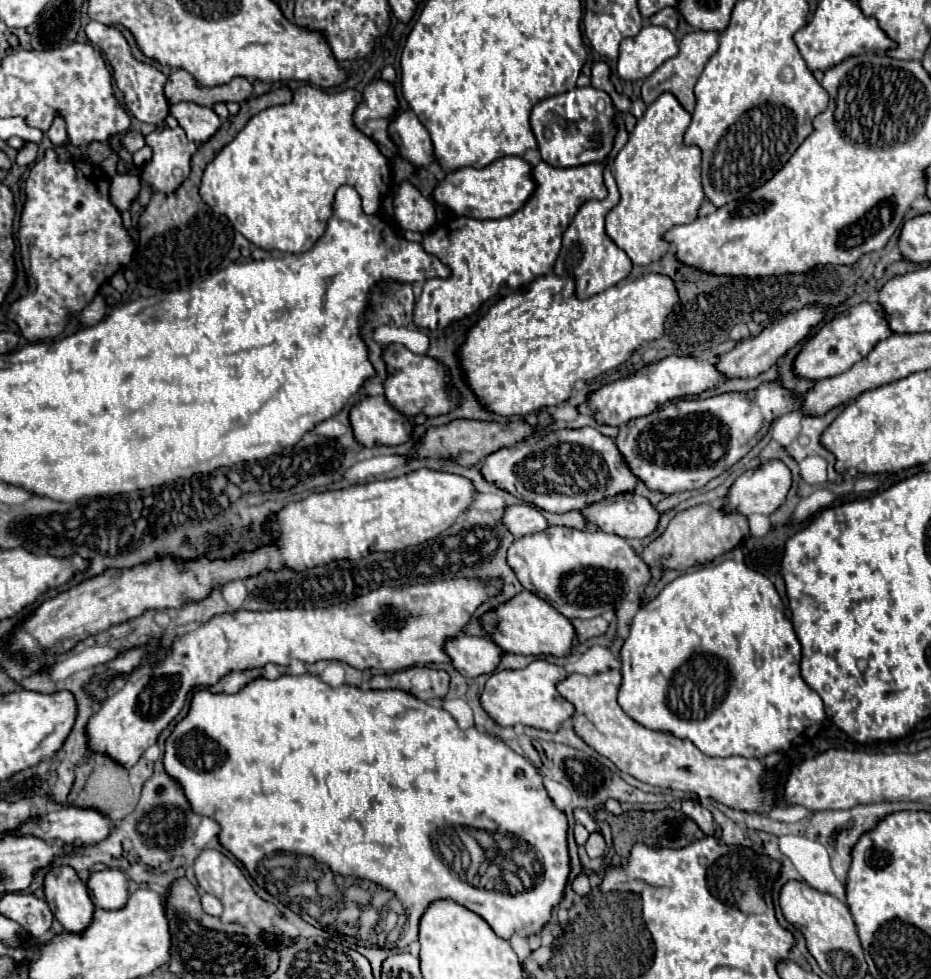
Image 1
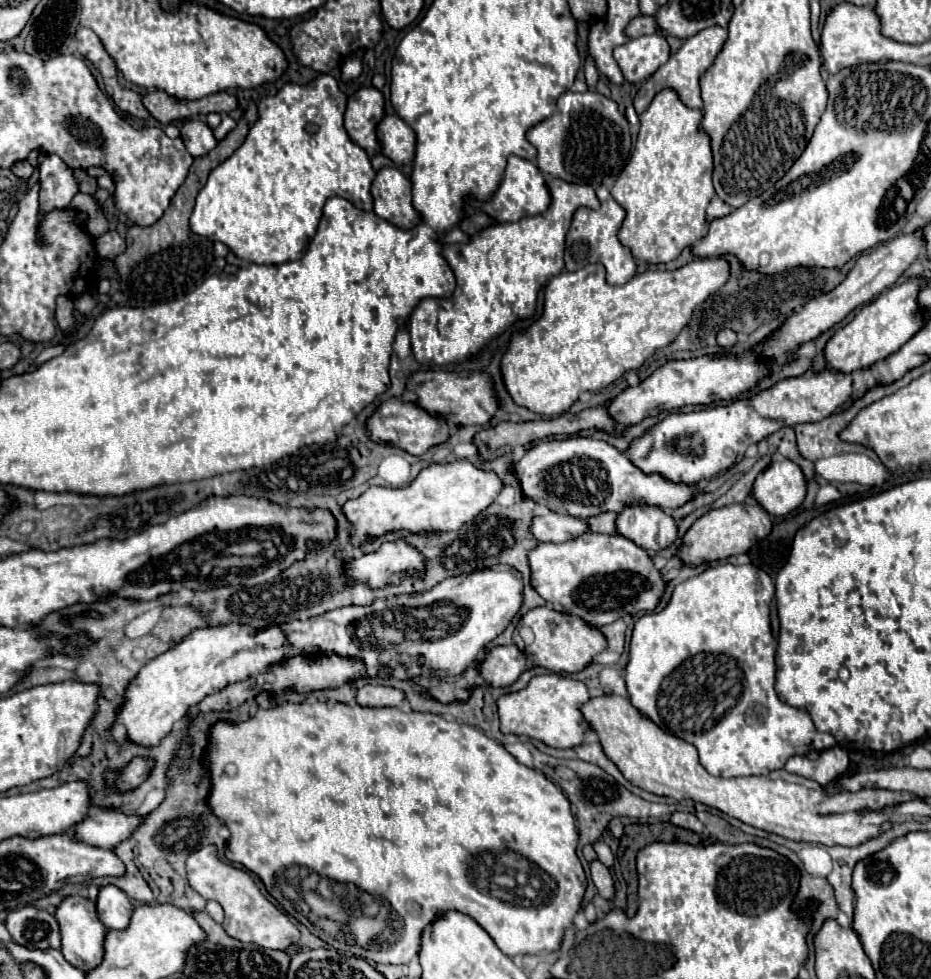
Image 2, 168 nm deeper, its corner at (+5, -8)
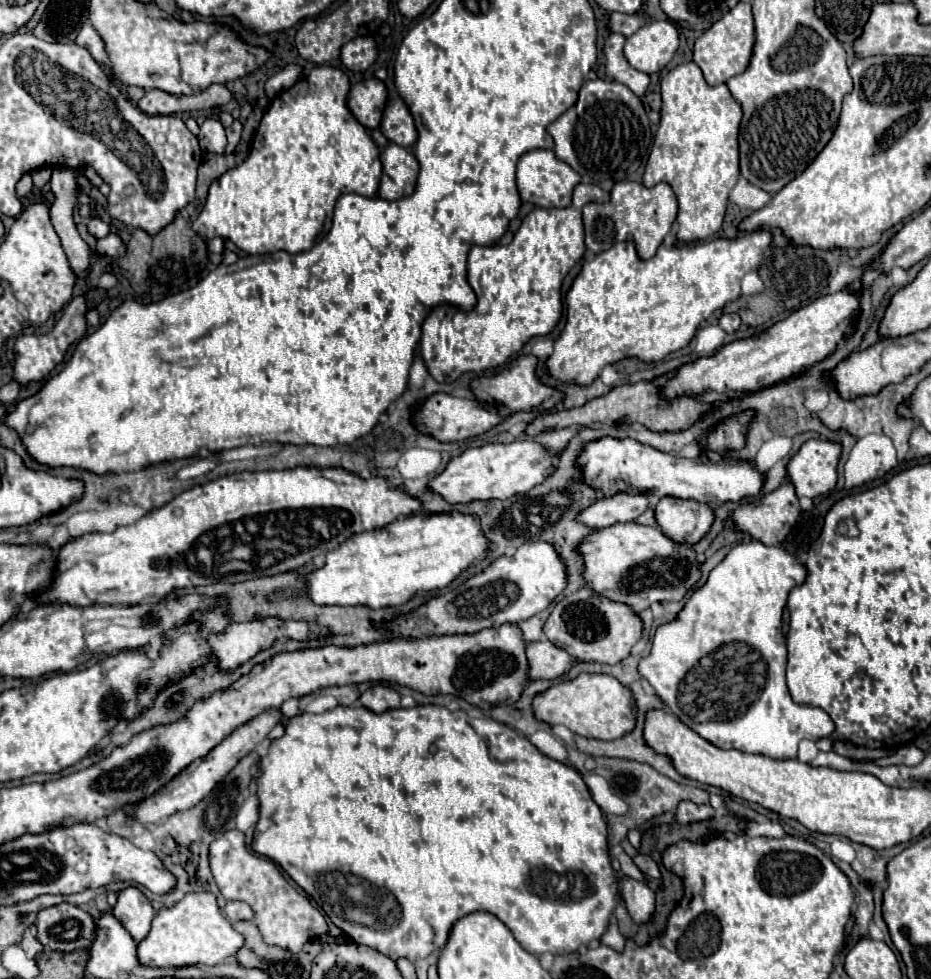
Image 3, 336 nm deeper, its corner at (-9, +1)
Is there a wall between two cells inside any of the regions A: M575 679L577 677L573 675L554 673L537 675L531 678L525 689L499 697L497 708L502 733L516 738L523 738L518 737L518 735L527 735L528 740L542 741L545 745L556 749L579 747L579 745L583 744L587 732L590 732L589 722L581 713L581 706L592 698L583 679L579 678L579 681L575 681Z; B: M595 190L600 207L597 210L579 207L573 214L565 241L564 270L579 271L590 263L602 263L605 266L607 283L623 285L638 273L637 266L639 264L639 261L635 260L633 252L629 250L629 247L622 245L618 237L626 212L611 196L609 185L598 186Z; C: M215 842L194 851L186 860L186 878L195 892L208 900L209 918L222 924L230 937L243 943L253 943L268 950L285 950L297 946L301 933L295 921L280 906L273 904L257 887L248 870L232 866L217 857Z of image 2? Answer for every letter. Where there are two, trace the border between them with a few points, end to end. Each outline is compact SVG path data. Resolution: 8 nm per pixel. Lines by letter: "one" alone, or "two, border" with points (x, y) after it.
A: one
B: one
C: two, border (208, 900), (215, 900), (222, 908), (222, 923)

